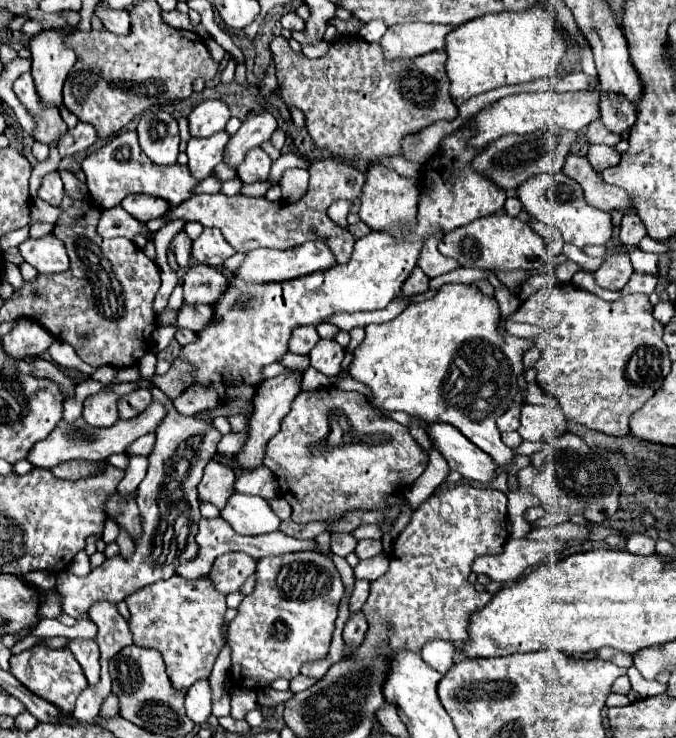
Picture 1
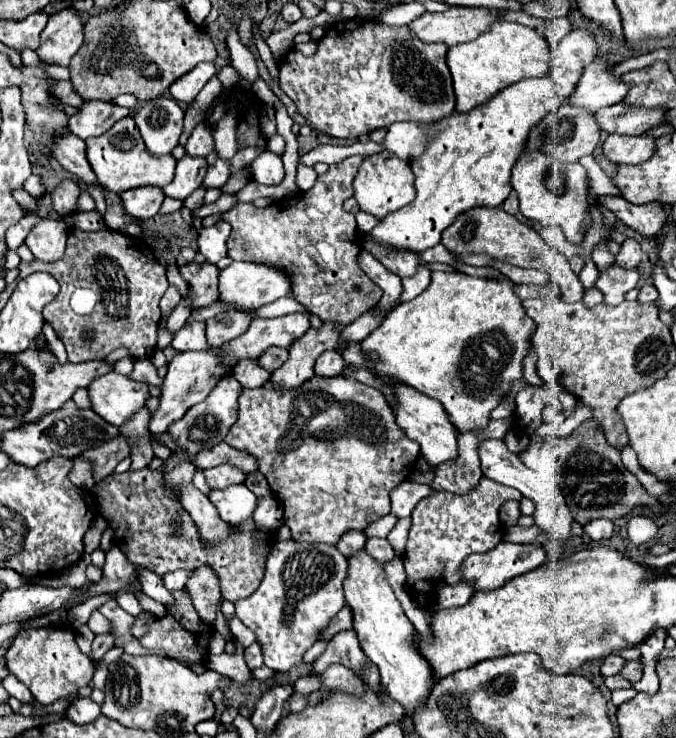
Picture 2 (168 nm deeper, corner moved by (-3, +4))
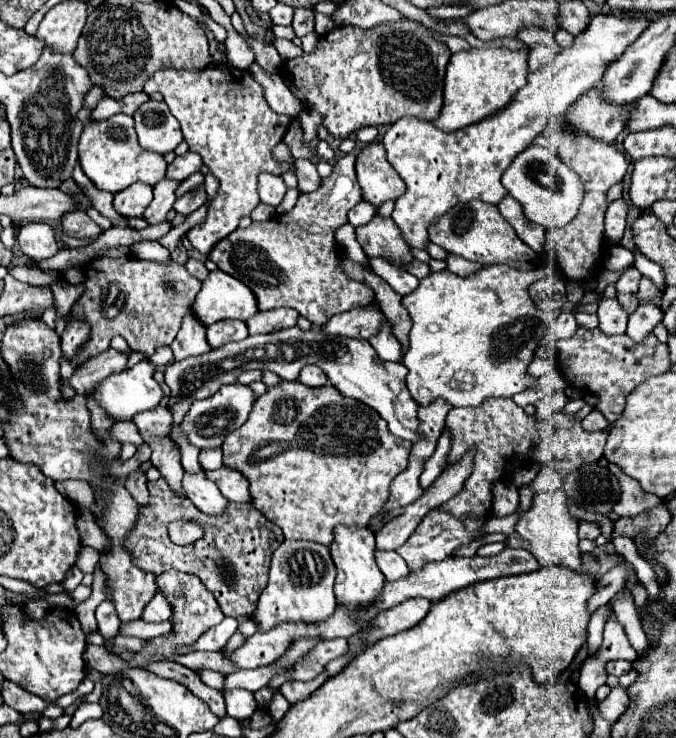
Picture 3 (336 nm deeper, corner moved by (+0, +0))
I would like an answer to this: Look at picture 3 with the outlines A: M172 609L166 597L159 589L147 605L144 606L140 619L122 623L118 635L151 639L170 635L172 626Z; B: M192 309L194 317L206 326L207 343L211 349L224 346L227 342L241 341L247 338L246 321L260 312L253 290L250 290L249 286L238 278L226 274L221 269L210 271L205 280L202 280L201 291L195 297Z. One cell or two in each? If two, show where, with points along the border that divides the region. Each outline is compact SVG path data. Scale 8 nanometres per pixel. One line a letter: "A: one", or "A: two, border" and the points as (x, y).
A: two, border (139, 619), (148, 622), (170, 620)
B: two, border (245, 321), (235, 319), (220, 320), (206, 327)

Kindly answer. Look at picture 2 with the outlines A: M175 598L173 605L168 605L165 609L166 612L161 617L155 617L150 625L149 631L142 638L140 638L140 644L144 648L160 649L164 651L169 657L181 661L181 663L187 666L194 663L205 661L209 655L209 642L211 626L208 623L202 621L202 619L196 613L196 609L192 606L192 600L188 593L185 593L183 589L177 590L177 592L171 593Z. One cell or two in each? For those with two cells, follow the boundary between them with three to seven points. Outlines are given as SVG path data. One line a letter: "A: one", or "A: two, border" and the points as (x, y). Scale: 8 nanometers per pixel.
A: one

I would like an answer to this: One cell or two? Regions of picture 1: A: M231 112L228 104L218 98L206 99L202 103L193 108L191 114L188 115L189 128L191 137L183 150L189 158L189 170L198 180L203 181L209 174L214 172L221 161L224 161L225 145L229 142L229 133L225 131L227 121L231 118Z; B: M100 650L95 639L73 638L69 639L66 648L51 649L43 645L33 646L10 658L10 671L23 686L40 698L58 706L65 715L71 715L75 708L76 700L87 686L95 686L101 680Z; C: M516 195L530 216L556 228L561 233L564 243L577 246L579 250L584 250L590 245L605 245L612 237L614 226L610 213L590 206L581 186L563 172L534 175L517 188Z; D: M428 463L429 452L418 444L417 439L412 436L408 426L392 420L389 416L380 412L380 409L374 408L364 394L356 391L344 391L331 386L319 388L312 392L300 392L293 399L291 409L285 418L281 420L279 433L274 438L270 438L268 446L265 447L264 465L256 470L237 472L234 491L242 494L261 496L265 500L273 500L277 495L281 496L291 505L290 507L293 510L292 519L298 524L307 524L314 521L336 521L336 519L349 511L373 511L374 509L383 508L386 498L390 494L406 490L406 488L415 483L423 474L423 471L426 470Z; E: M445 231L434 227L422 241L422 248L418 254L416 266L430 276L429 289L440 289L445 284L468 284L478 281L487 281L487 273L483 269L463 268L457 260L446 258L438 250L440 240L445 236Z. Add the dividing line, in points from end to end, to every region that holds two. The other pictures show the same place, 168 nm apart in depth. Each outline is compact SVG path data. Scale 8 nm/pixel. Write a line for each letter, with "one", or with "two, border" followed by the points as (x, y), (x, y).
A: two, border (223, 129), (207, 136), (191, 137)
B: two, border (65, 648), (72, 654), (89, 684)
C: one
D: two, border (263, 466), (276, 479), (277, 494)
E: two, border (460, 266), (445, 272), (430, 279)

